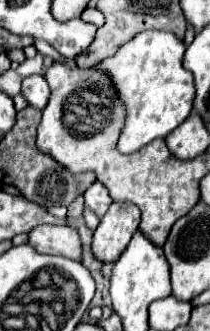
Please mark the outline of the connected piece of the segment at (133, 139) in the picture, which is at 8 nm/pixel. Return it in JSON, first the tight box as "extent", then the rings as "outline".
{"extent":[94,31,194,153],"outline":[[[142,31],[112,59],[94,65],[94,69],[104,73],[114,83],[114,89],[126,109],[126,119],[118,141],[122,153],[136,153],[154,139],[166,137],[190,115],[194,101],[194,79],[182,67],[184,51],[184,43],[168,31]]]}

